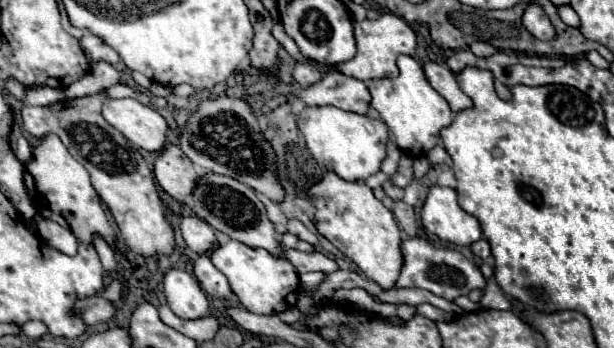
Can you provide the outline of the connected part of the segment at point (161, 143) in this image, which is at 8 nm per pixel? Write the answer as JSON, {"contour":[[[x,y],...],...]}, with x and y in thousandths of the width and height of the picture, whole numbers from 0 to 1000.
{"contour":[[[174,284],[168,302],[168,336],[197,376],[217,422],[262,440],[272,411],[275,365],[269,336],[220,284]]]}

